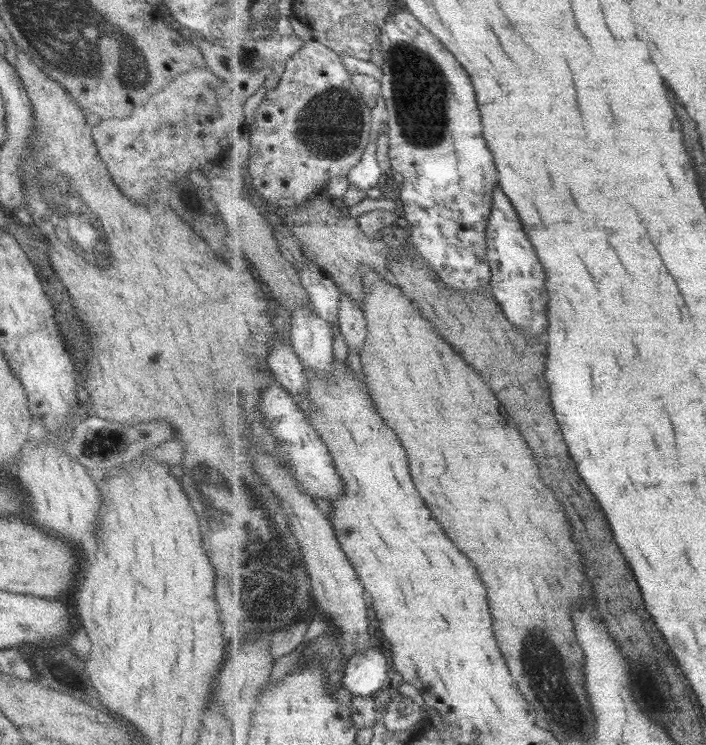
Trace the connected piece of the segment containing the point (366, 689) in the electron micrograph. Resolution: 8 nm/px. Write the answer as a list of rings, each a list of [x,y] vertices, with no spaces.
[[[375,644],[369,651],[348,660],[342,687],[352,696],[384,697],[393,682],[392,667]]]

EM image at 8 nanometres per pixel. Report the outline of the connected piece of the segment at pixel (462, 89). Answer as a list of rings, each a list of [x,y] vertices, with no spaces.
[[[398,8],[387,19],[383,30],[381,52],[384,63],[381,65],[383,76],[380,78],[380,81],[382,82],[382,97],[384,98],[388,115],[391,168],[404,178],[400,189],[400,202],[404,210],[403,219],[412,227],[417,228],[413,234],[416,251],[448,287],[461,290],[465,295],[471,295],[473,292],[478,292],[478,290],[491,290],[492,268],[490,258],[488,257],[489,246],[486,240],[488,239],[487,226],[489,226],[494,207],[493,190],[499,186],[499,172],[497,172],[497,166],[495,166],[494,154],[489,150],[487,140],[483,138],[483,124],[481,124],[481,112],[479,112],[479,104],[477,104],[475,86],[473,86],[467,70],[459,64],[459,60],[411,12]]]

